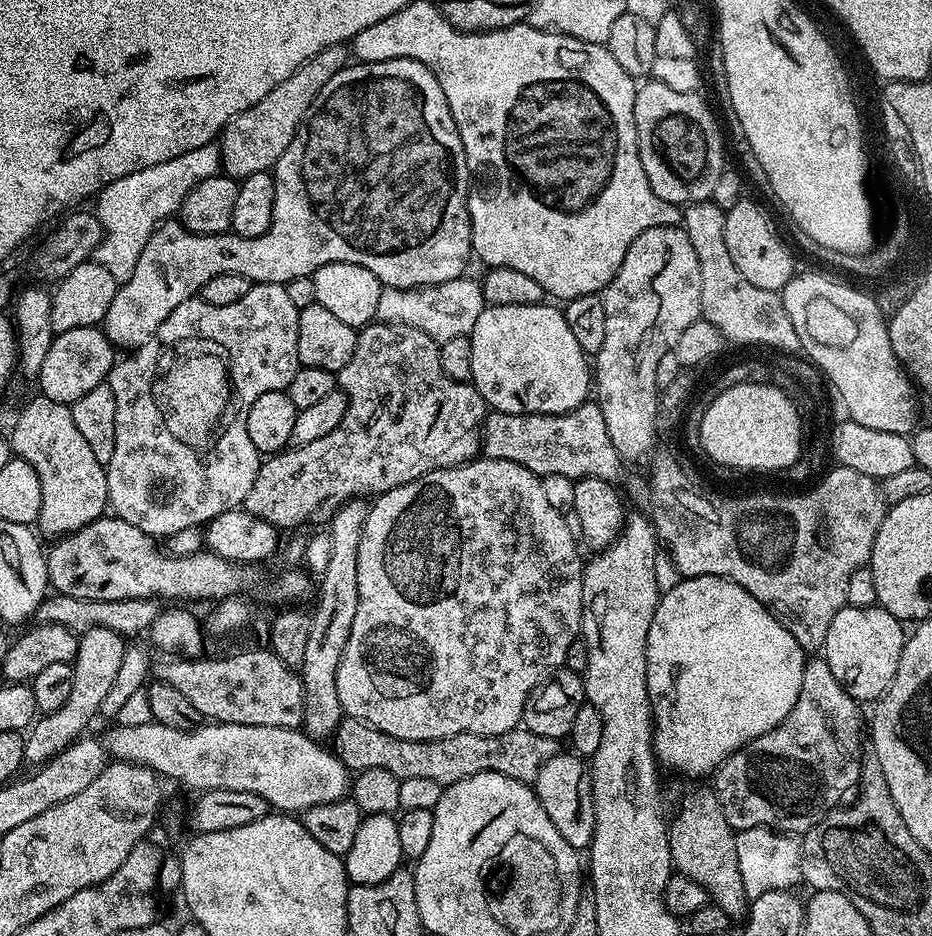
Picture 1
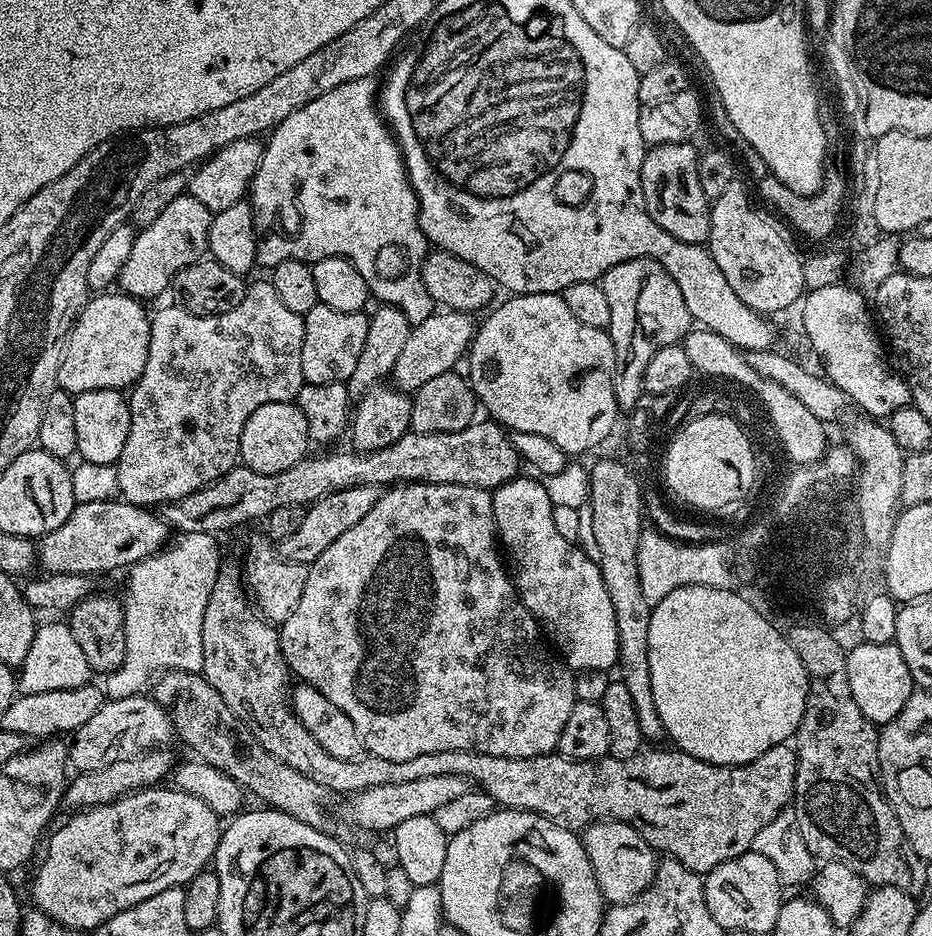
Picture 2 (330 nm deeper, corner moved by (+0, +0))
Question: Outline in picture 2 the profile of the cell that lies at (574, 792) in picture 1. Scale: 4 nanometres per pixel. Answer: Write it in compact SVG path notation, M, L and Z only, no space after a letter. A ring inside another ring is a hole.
M600 820L583 829L582 839L600 895L609 905L630 904L648 891L652 879L656 877L658 853L650 847L646 838L642 838L642 834L638 834L638 830L634 830L634 826L617 820Z

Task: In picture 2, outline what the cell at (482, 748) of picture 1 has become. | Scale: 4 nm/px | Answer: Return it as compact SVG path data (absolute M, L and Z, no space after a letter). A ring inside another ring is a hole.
M228 562L221 563L220 573L214 582L214 590L210 590L210 602L206 602L206 614L202 614L202 658L204 659L202 675L208 679L210 686L214 686L214 690L218 690L222 702L226 702L226 706L230 706L230 710L234 710L234 714L244 723L246 730L250 730L250 734L254 734L254 738L258 738L262 750L274 754L274 758L278 758L278 762L286 762L286 766L298 770L298 774L306 774L306 778L318 782L318 786L326 786L334 794L340 794L340 792L355 794L370 790L370 786L390 786L398 782L415 782L417 778L434 778L438 774L454 775L468 781L469 785L475 786L479 791L490 794L493 805L501 808L517 808L527 812L537 812L539 816L545 816L546 819L553 820L555 824L563 824L564 827L573 830L583 830L589 824L597 824L600 820L626 822L630 826L634 826L634 830L638 830L638 834L642 834L642 838L646 838L646 842L650 847L655 848L657 853L682 862L682 866L701 874L707 874L710 870L714 870L714 866L718 866L722 862L730 862L730 858L738 858L743 852L749 851L758 830L762 830L762 826L774 822L774 818L778 818L781 812L785 811L794 800L796 791L796 749L788 742L766 750L766 754L758 754L758 758L754 758L748 764L711 764L679 750L671 750L672 752L642 750L634 758L614 758L607 755L600 760L571 760L559 754L511 760L510 758L498 758L494 754L482 754L470 750L438 750L434 754L418 754L418 758L406 758L402 762L390 762L390 758L378 758L371 754L365 754L353 760L334 758L334 754L326 754L326 750L322 750L322 742L318 742L318 738L314 738L314 734L310 734L310 730L306 730L306 726L302 726L302 722L294 714L290 703L290 684L287 684L287 680L290 680L290 673L287 664L284 663L284 655L280 649L280 633L254 607L245 581L242 579L241 569L237 565L235 568L234 565L228 564Z

